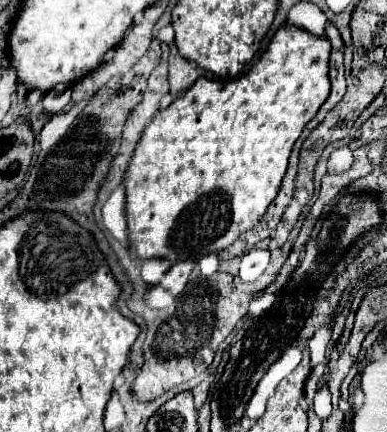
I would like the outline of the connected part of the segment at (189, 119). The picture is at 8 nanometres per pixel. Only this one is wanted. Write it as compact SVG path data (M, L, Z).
M282 25L246 75L232 81L200 77L168 109L154 115L136 143L122 181L126 189L128 245L140 259L156 257L172 265L188 259L198 261L206 253L228 249L240 233L262 219L278 195L292 145L330 95L328 57L328 39L314 37L296 25Z

